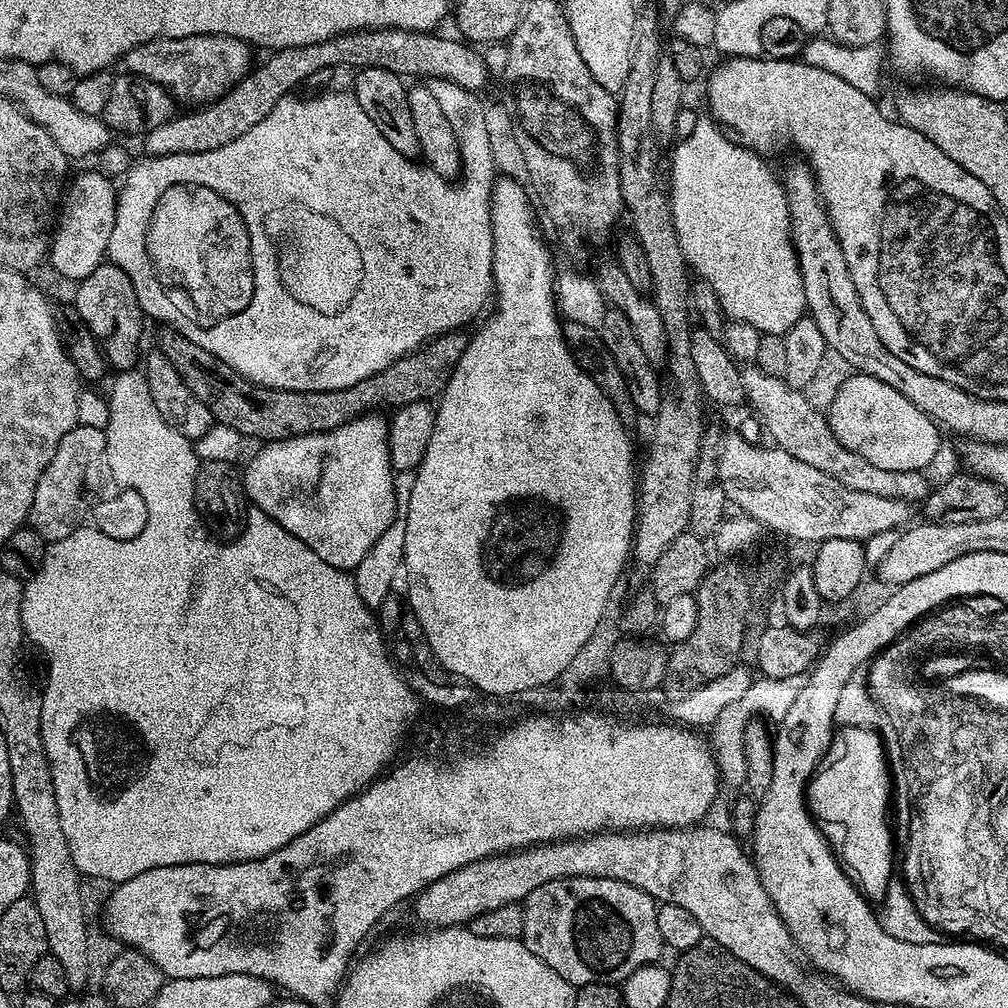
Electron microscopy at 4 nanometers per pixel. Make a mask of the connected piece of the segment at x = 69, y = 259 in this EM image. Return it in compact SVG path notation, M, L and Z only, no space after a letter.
M99 170L84 172L74 180L67 185L62 197L62 215L57 219L52 233L50 264L52 260L52 268L58 275L65 276L71 282L79 282L94 274L99 264L105 263L110 233L114 231L118 188L113 177Z

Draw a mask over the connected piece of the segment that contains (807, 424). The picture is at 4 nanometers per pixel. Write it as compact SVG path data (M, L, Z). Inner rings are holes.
M755 366L741 367L740 377L747 407L753 408L751 411L762 423L767 439L772 439L769 441L775 447L786 450L786 454L794 454L794 458L798 458L798 462L807 462L809 466L814 466L814 470L822 470L822 474L830 474L830 478L842 482L842 486L846 486L850 490L862 490L862 494L878 494L882 498L894 498L909 502L922 502L927 498L930 483L928 484L927 475L924 472L882 470L878 466L866 462L866 458L862 458L862 454L854 454L854 450L846 450L846 446L842 446L842 442L838 442L838 438L834 438L828 425L827 415L821 409L819 412L818 409L812 408L811 402L804 397L805 393L801 389L791 388L787 380L766 374Z

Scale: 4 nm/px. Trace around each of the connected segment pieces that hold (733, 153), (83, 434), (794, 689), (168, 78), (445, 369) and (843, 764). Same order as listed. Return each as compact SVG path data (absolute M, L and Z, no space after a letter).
M702 118L696 120L694 130L690 130L683 137L685 140L677 146L672 152L672 188L670 184L670 203L672 206L672 221L676 227L678 234L678 242L682 246L685 257L688 261L689 269L693 273L696 272L703 283L708 284L714 290L714 294L718 294L718 302L720 310L724 313L729 321L737 320L738 322L746 322L750 326L754 326L761 332L769 336L783 336L790 330L790 326L794 326L794 322L798 322L801 316L805 315L808 303L806 302L806 294L802 286L802 274L800 273L800 263L796 257L796 251L792 245L792 219L788 213L788 203L786 202L786 194L784 193L784 185L774 173L768 169L767 159L761 158L751 148L743 148L742 145L736 143L715 120L711 118Z
M79 423L70 430L70 434L66 434L66 438L62 438L62 442L58 442L58 450L54 458L50 458L50 466L46 466L46 470L42 470L42 478L38 478L38 486L34 490L34 502L30 506L27 518L31 529L39 534L43 541L51 542L66 538L68 528L76 524L76 516L80 516L80 496L84 496L84 476L88 476L88 468L92 468L96 460L101 460L100 452L103 449L104 430Z
M807 675L795 676L794 678L778 678L770 680L767 678L753 679L751 686L746 694L738 702L733 702L728 706L724 713L711 724L710 747L712 755L716 758L718 771L725 781L733 780L740 784L748 776L748 752L744 749L744 731L748 728L748 723L755 718L759 712L765 712L772 719L772 722L778 722L790 710L802 686L808 684Z
M191 36L190 38L166 38L151 40L134 46L122 57L127 71L133 76L145 76L147 80L158 82L167 92L171 92L177 101L185 100L188 106L207 106L214 100L219 100L232 88L236 87L254 67L252 61L253 45L238 38L229 36Z
M164 326L159 329L160 344L158 351L166 354L170 358L170 366L190 386L190 390L210 410L213 421L217 425L224 425L237 431L243 438L253 436L259 442L271 442L273 440L289 440L298 438L306 434L318 434L326 430L334 430L338 426L348 424L351 420L371 413L373 410L395 410L410 402L422 402L423 400L432 402L444 391L444 387L450 382L462 354L466 350L469 342L467 335L463 331L443 332L441 336L434 336L423 348L417 348L409 356L403 356L400 360L395 360L386 370L358 382L354 386L346 386L346 390L314 390L313 392L291 392L290 390L278 390L277 388L263 388L261 384L255 384L246 379L238 370L226 366L222 358L210 354L210 350L202 350L198 342L190 342L178 329L171 326Z
M851 728L840 737L833 749L833 757L829 757L830 766L825 771L814 776L811 783L809 800L812 809L821 819L824 831L831 836L832 843L839 843L841 860L847 870L858 877L880 876L892 868L894 858L894 832L890 827L890 793L888 790L889 767L886 755L886 744L880 741L879 731L872 728Z

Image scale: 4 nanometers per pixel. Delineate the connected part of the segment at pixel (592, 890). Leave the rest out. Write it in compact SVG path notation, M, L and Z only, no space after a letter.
M571 876L554 882L546 882L546 886L538 886L522 901L524 909L524 945L554 974L566 978L574 986L588 983L606 983L619 985L634 970L647 964L657 963L660 952L665 951L662 934L658 934L657 901L650 894L630 886L626 882L618 882L614 878L598 878L597 876Z

